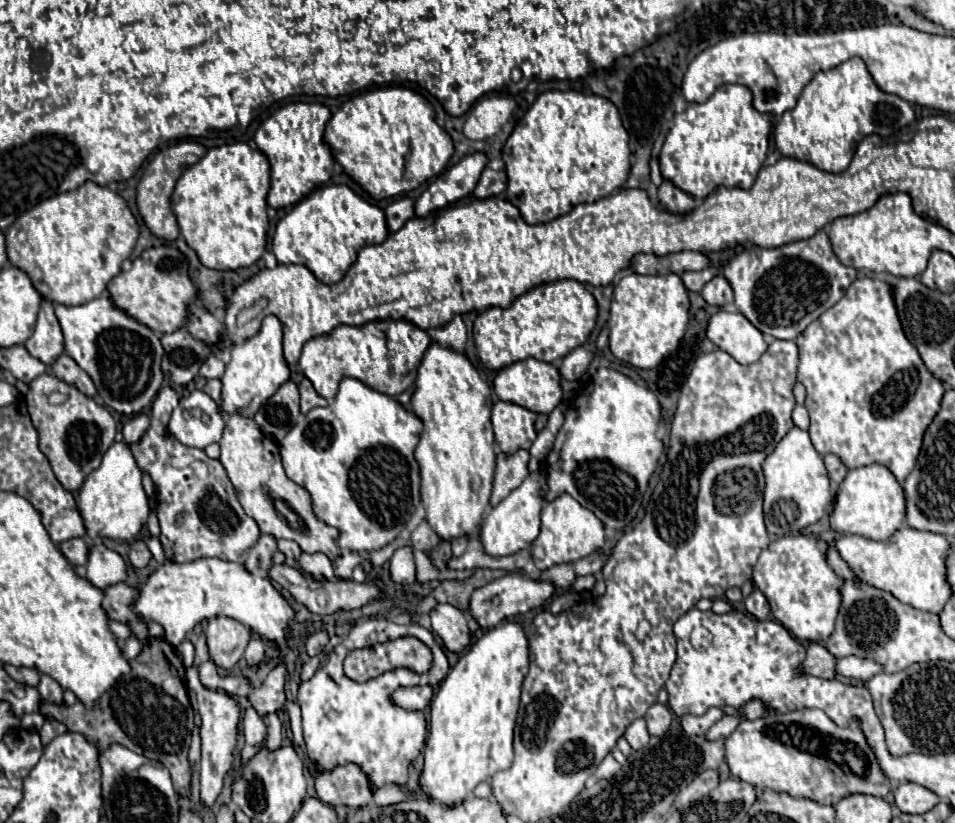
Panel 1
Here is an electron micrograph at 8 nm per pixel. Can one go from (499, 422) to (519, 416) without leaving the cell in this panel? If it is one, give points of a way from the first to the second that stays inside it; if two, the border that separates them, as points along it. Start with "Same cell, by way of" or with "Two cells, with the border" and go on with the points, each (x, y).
Same cell, by way of (510, 426)

